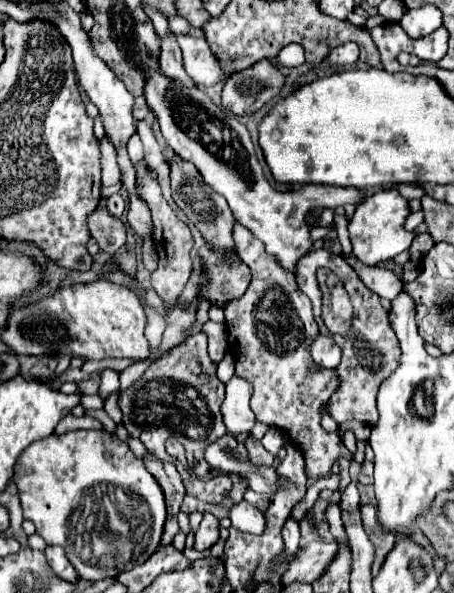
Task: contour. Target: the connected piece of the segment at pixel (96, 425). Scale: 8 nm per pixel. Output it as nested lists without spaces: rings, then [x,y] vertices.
[[[64,417],[64,423],[60,423],[60,427],[56,427],[56,435],[62,435],[62,433],[68,433],[68,431],[76,431],[76,429],[98,429],[98,431],[104,431],[104,425],[92,417]]]

